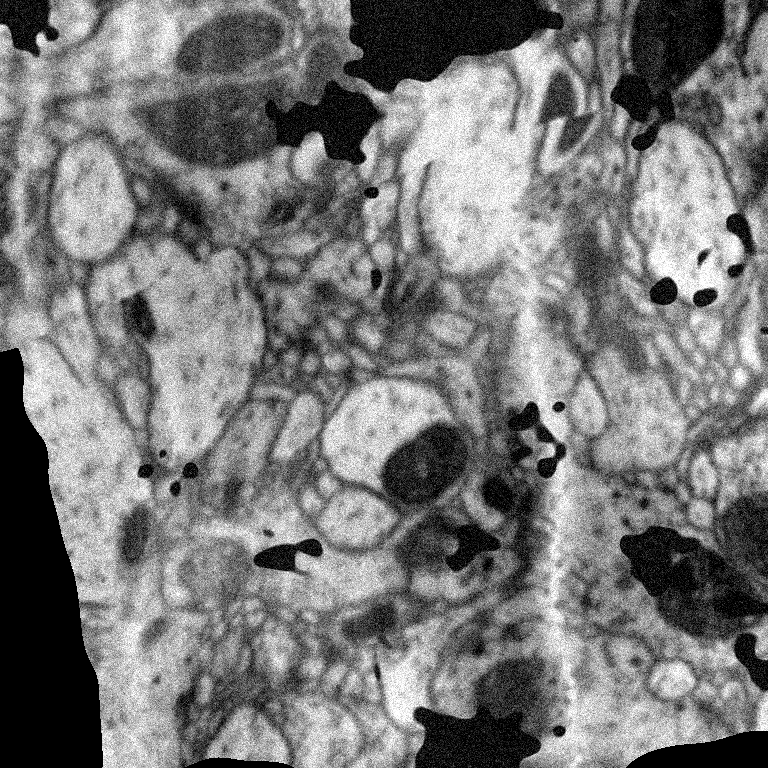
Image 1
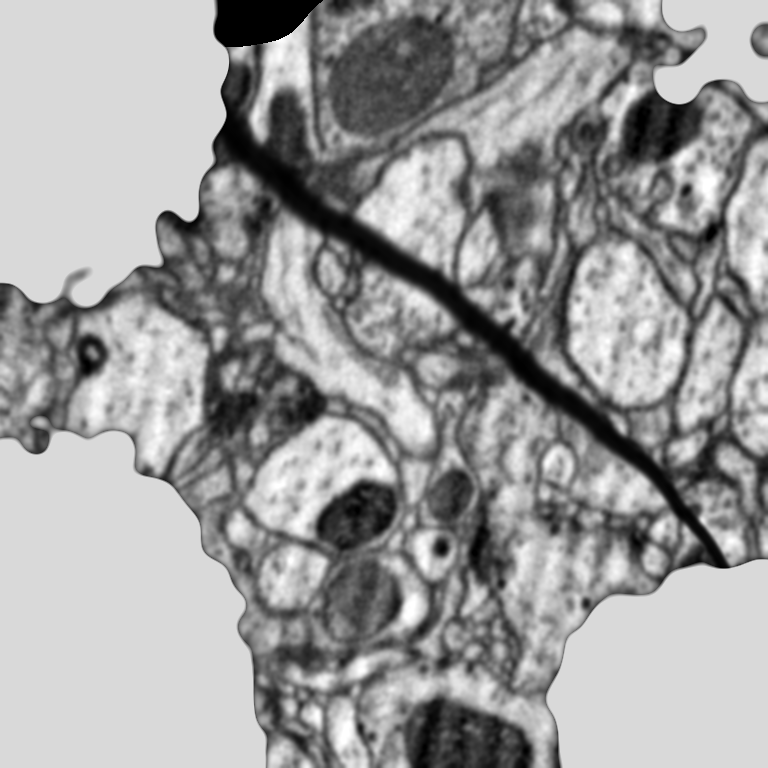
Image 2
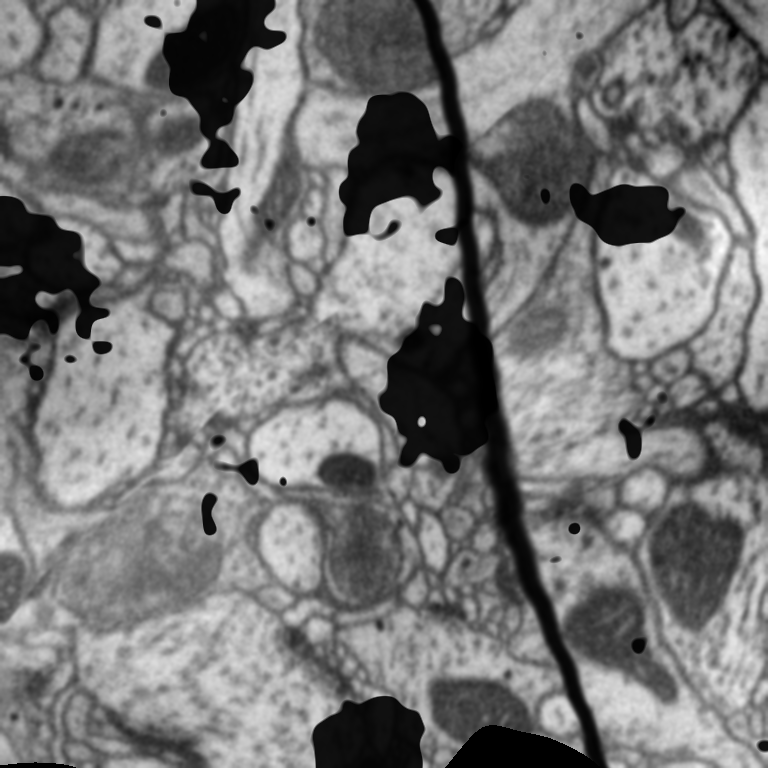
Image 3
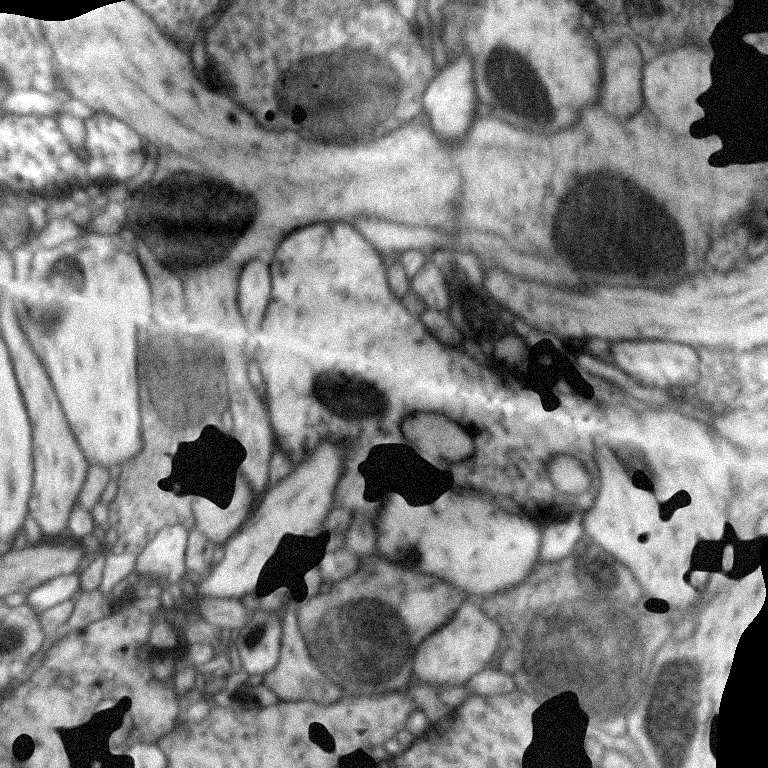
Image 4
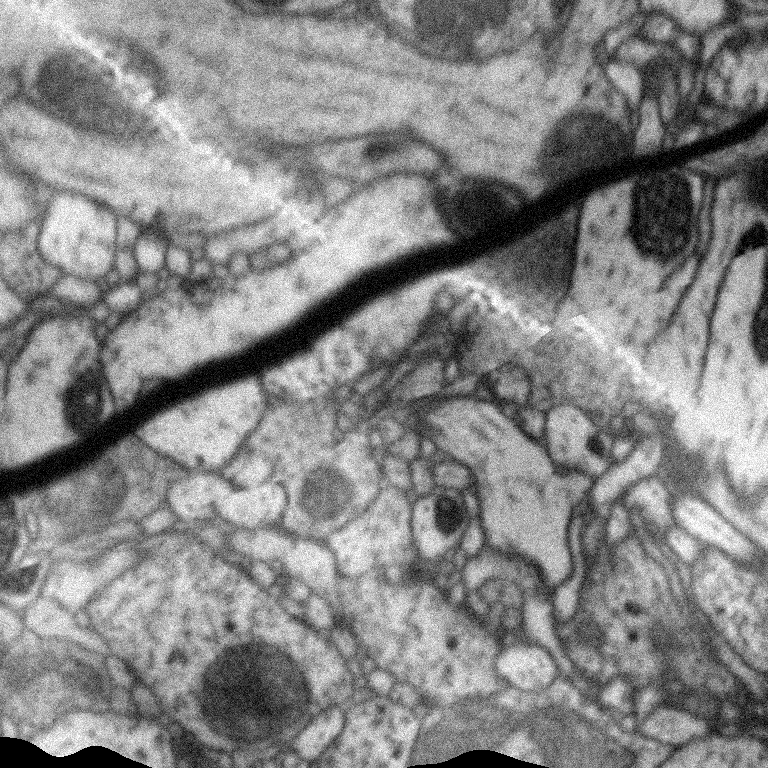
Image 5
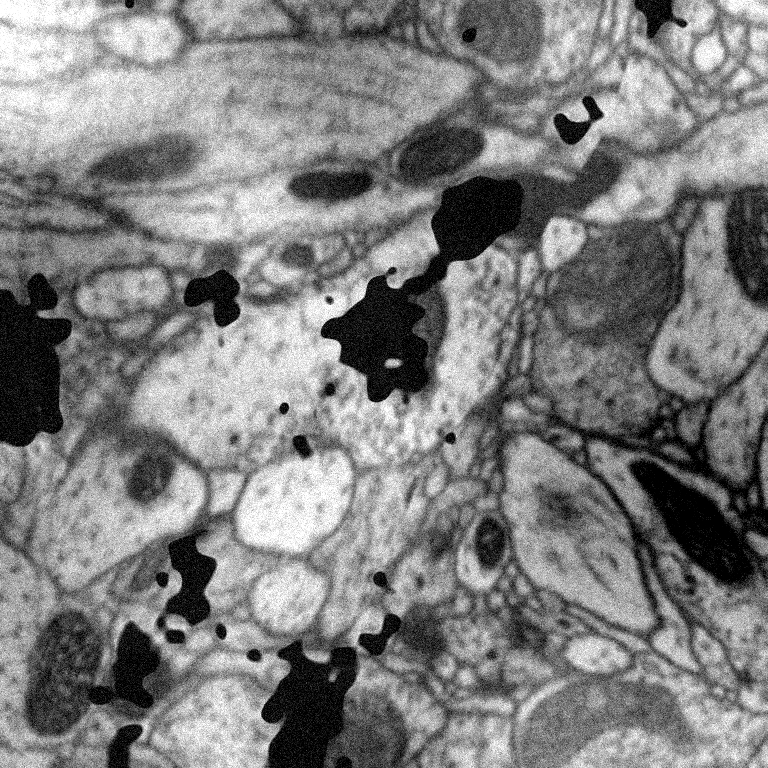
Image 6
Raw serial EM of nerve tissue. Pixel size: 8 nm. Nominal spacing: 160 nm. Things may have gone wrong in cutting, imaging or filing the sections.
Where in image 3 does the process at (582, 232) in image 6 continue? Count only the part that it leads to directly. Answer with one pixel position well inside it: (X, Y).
(482, 236)

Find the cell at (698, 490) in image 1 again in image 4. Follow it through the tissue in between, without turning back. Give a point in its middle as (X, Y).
(54, 591)

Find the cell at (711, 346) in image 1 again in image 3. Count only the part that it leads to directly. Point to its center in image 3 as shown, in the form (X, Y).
(672, 366)

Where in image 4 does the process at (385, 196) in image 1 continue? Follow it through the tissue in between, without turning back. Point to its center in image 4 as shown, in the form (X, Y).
(428, 285)

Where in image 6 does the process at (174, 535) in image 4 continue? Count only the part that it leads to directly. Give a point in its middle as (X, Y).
(685, 516)

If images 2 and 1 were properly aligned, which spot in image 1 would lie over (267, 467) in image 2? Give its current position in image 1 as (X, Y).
(327, 430)

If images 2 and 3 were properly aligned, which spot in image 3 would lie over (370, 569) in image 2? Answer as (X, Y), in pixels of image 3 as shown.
(369, 523)

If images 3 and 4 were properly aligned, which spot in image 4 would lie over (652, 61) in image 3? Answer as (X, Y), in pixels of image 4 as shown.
(87, 147)

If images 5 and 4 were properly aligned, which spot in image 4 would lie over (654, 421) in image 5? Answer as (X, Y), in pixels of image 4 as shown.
(89, 537)

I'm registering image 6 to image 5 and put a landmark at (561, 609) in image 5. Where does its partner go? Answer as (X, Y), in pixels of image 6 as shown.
(629, 607)

